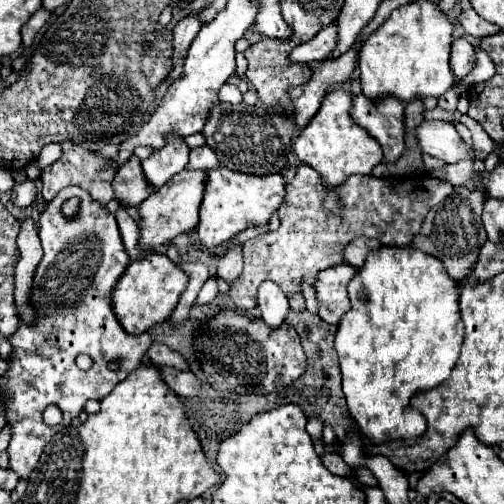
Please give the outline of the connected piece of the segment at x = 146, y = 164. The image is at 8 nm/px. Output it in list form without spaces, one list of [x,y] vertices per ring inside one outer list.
[[[166,133],[166,145],[160,149],[154,149],[154,153],[142,161],[142,169],[146,173],[146,179],[154,185],[166,185],[176,173],[186,169],[188,165],[188,145],[184,143],[184,137],[178,133]]]

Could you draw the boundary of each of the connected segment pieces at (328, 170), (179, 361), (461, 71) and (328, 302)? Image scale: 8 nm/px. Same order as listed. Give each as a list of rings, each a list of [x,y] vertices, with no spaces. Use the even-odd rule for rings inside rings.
[[[334,89],[326,93],[314,119],[294,139],[294,153],[298,155],[298,159],[316,169],[326,181],[328,197],[324,201],[324,209],[330,213],[340,213],[340,203],[334,193],[334,187],[338,187],[340,181],[346,181],[346,177],[354,173],[370,173],[382,161],[382,149],[378,141],[354,123],[354,119],[350,117],[350,107],[352,97],[344,89]]]
[[[152,343],[148,349],[148,357],[154,365],[172,365],[176,369],[188,369],[188,365],[184,363],[184,359],[180,357],[180,353],[170,351],[166,345],[162,343]]]
[[[464,37],[456,39],[452,43],[452,51],[450,51],[450,69],[452,69],[452,73],[458,79],[462,79],[462,77],[466,77],[472,71],[474,63],[476,63],[474,47]]]
[[[348,263],[324,269],[316,275],[314,291],[318,299],[318,315],[322,321],[330,325],[338,325],[340,317],[348,311],[348,297],[346,297],[346,285],[350,277],[354,277],[356,269]]]

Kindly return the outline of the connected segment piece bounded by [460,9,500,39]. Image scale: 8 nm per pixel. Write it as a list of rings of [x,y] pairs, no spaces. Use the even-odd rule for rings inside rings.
[[[474,9],[462,11],[462,13],[460,13],[460,23],[462,23],[462,27],[464,27],[464,31],[466,31],[468,35],[478,37],[478,39],[488,37],[488,35],[494,35],[494,33],[500,31],[498,25],[482,19]]]

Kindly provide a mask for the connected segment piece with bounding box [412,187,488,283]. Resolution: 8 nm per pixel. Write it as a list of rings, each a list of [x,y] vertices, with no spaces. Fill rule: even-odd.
[[[454,187],[452,195],[448,195],[442,203],[438,203],[428,211],[420,233],[412,241],[416,249],[426,251],[436,259],[440,259],[446,265],[448,275],[458,283],[472,273],[480,255],[480,247],[488,239],[482,225],[482,207],[484,207],[484,193],[480,189],[472,191],[468,187]]]

